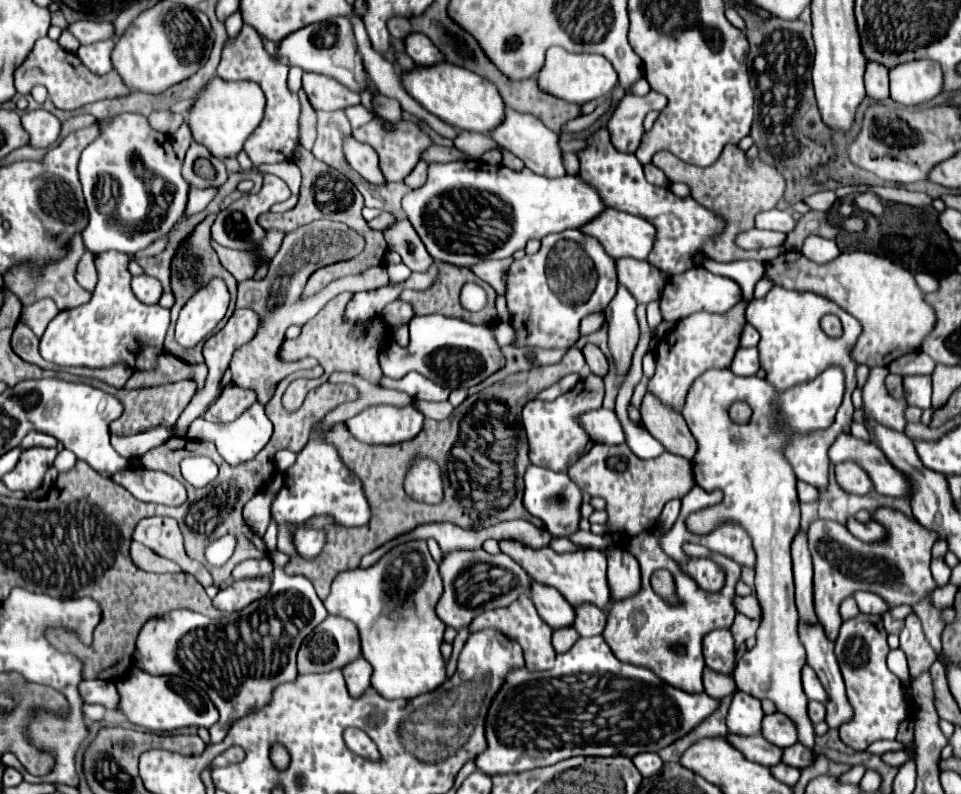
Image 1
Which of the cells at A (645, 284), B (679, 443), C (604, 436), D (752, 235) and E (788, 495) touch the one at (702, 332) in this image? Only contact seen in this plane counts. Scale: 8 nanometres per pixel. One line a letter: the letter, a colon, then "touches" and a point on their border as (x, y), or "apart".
A: apart
B: touches (663, 404)
C: apart
D: apart
E: touches (694, 383)

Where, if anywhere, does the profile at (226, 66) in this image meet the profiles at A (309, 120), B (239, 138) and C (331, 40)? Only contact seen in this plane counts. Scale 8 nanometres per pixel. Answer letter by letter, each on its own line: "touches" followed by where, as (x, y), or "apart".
A: touches (299, 114)
B: touches (263, 95)
C: touches (280, 61)

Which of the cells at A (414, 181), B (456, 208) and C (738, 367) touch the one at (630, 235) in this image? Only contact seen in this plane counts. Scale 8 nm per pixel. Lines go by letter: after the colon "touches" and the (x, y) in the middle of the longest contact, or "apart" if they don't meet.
A: apart
B: touches (595, 218)
C: apart

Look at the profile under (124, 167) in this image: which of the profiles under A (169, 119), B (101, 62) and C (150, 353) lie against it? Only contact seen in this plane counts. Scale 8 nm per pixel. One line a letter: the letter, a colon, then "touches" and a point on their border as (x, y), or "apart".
A: touches (156, 129)
B: apart
C: touches (115, 251)

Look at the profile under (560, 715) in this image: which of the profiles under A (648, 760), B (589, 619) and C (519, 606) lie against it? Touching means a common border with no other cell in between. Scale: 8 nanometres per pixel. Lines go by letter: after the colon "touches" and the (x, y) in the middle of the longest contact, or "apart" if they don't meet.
A: touches (643, 752)
B: touches (592, 635)
C: touches (541, 670)

